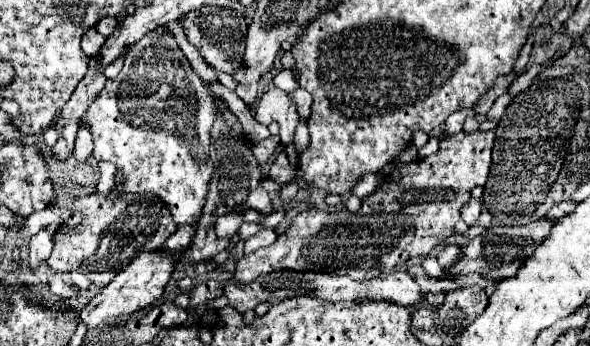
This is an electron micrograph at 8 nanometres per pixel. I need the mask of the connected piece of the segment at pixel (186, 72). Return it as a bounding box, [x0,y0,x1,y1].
[79,31,249,227]

